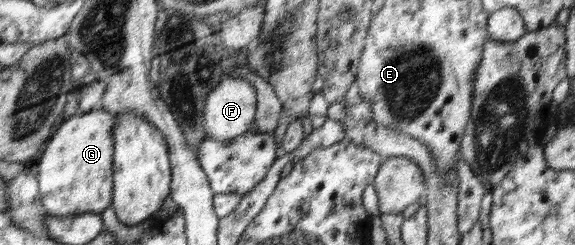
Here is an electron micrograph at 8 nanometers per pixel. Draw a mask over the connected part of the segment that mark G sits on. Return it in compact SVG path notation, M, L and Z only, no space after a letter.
M95 109L94 111L86 112L86 114L72 115L69 118L65 119L66 122L61 123L61 125L56 131L56 138L52 138L52 142L48 142L48 146L46 146L45 151L43 152L42 157L38 164L33 166L33 169L36 170L39 180L39 194L40 199L42 200L43 209L46 214L54 214L56 216L60 216L60 218L72 217L73 215L80 215L84 213L94 213L94 214L102 214L104 210L112 205L112 150L115 150L115 136L113 135L113 130L115 130L116 126L116 118L114 114L109 113L108 111Z

